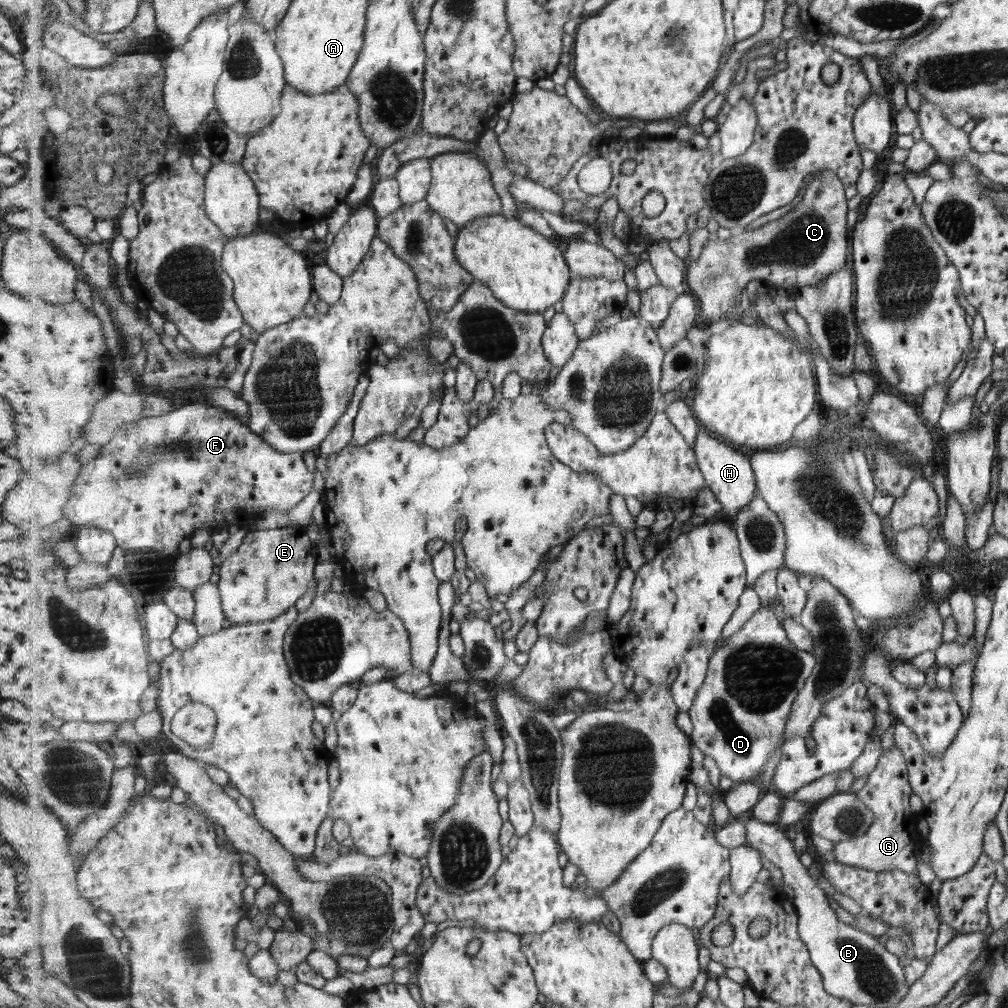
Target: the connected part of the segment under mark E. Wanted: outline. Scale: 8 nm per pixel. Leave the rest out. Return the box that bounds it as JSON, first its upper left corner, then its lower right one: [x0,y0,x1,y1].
[217,526,317,625]

